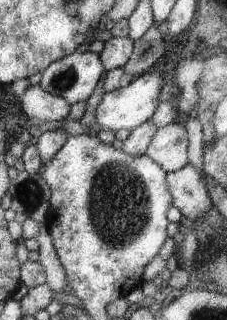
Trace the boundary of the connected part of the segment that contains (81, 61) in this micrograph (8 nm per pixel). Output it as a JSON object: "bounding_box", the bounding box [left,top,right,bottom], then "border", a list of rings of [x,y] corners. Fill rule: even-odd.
{"bounding_box":[38,51,104,105],"border":[[[75,51],[45,67],[38,84],[43,91],[63,98],[71,105],[86,101],[104,72],[96,53]]]}

